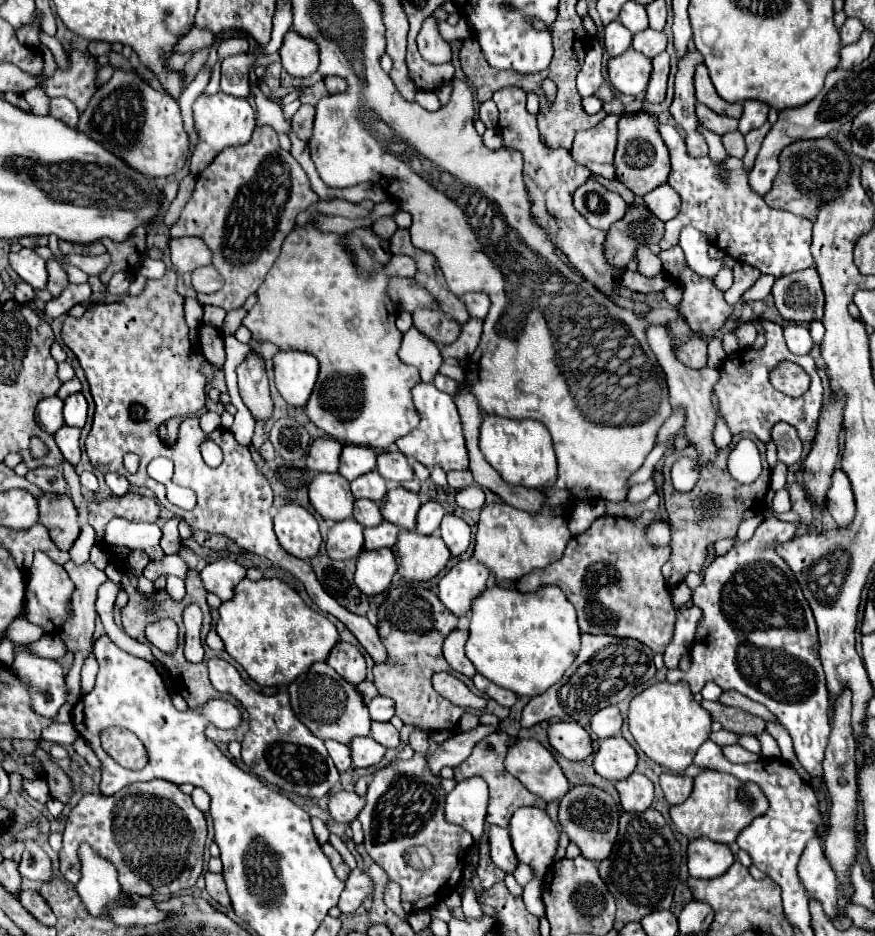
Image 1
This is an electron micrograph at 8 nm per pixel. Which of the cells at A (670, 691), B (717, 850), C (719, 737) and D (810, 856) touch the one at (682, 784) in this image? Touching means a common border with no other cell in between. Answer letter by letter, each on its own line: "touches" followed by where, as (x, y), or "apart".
A: touches (672, 771)
B: apart
C: apart
D: apart

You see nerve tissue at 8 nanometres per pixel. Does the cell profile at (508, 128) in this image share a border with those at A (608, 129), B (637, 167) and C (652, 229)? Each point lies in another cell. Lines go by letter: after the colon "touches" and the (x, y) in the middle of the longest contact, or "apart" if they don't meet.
A: touches (580, 164)
B: apart
C: touches (604, 255)

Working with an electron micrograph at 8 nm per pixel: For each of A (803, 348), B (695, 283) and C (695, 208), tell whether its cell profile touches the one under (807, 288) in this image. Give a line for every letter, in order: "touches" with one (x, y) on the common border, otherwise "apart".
A: touches (797, 323)
B: apart
C: touches (796, 272)

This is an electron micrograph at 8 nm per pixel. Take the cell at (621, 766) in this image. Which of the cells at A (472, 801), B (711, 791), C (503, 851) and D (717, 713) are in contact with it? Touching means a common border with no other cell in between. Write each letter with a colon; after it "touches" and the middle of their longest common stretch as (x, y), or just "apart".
A: apart
B: apart
C: apart
D: apart

